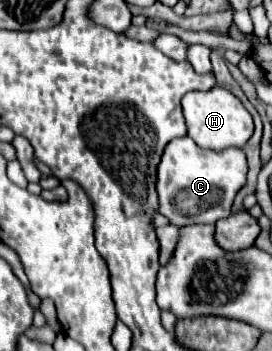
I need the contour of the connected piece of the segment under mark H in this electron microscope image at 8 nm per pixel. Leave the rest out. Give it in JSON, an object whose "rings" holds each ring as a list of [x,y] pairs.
{"rings":[[[213,87],[209,91],[193,91],[183,97],[183,117],[187,123],[187,135],[203,149],[223,151],[229,147],[243,147],[253,133],[251,113],[243,103],[227,89]]]}

